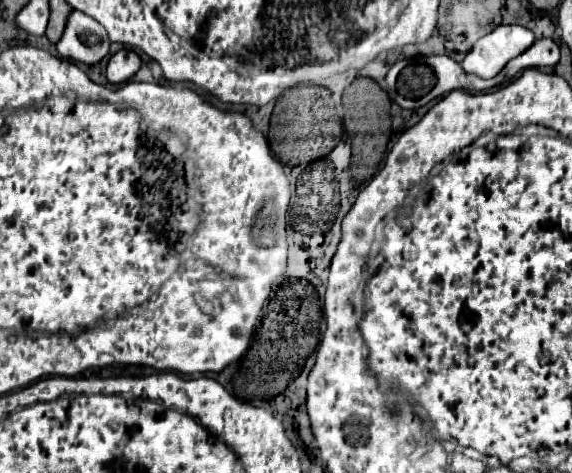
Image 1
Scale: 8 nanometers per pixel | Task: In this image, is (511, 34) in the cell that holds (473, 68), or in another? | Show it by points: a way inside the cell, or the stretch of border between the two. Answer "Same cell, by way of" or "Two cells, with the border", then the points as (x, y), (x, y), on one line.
Same cell, by way of (497, 58)

